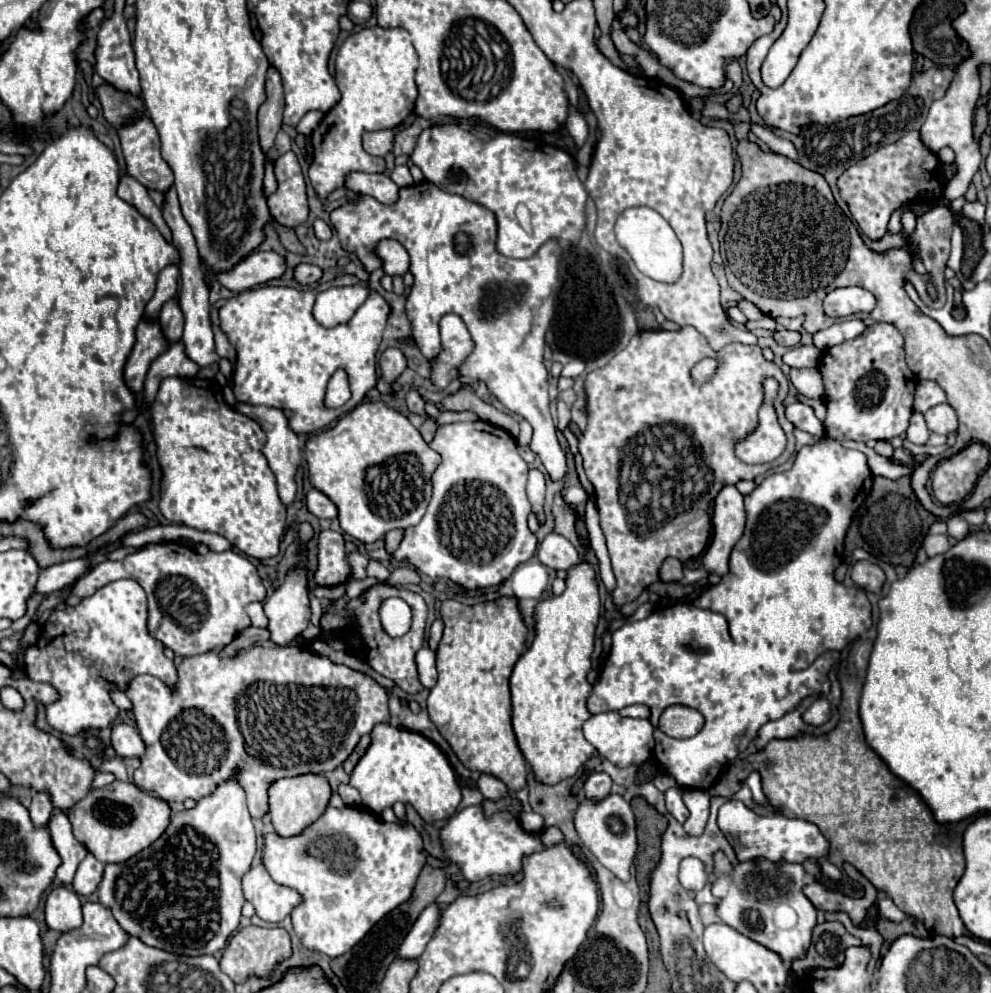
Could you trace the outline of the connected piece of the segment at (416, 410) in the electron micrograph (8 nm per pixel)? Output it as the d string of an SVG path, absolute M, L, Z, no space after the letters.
M408 391L406 395L406 405L408 405L408 411L414 413L414 415L426 415L424 411L424 401L422 397L416 393L416 391Z

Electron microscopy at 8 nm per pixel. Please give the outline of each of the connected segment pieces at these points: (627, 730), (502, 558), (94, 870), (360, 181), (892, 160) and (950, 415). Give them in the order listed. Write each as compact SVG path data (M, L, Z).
M614 711L592 715L584 723L584 737L598 749L602 757L606 757L616 767L628 767L628 765L640 765L650 759L654 751L654 727L648 719L632 719L632 717L620 717Z
M452 423L438 425L432 443L434 451L442 455L442 463L432 475L434 493L426 515L414 527L408 527L400 547L394 551L396 561L406 561L428 577L448 577L464 589L490 587L508 579L520 563L526 563L536 551L536 535L528 529L528 515L532 505L526 497L528 465L516 451L514 437L490 423Z
M86 855L86 859L78 865L78 871L74 875L72 887L78 895L90 895L96 891L100 879L102 879L102 871L104 871L104 863L100 863L94 855Z
M348 173L346 175L346 189L362 195L370 195L380 203L394 203L398 199L398 185L382 173Z
M910 131L896 143L880 147L876 153L860 159L850 169L846 169L838 179L838 189L860 229L870 239L880 239L886 233L890 213L898 209L902 203L916 199L916 195L932 197L934 191L936 197L940 195L942 169L938 157L932 151L928 151L920 141L918 131Z
M942 403L942 405L936 405L936 407L928 409L924 413L924 419L926 419L928 429L934 431L934 433L938 433L938 435L954 433L956 427L958 427L956 411L948 403Z

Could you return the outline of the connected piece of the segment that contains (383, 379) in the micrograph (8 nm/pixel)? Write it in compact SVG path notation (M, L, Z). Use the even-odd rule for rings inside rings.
M386 349L386 351L380 355L378 365L380 365L380 371L382 371L382 373L380 373L380 379L378 379L376 389L378 389L382 395L390 395L394 381L396 381L398 375L406 369L406 359L404 359L404 355L402 355L398 349Z

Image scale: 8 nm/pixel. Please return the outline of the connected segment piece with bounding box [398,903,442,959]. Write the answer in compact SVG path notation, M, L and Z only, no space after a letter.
M438 903L428 905L418 915L418 919L412 925L410 933L402 941L402 947L400 947L398 955L406 957L406 959L418 959L420 953L424 951L424 947L428 945L428 941L434 937L436 929L438 929L438 923L440 923L440 915L442 915L442 909L440 909Z

